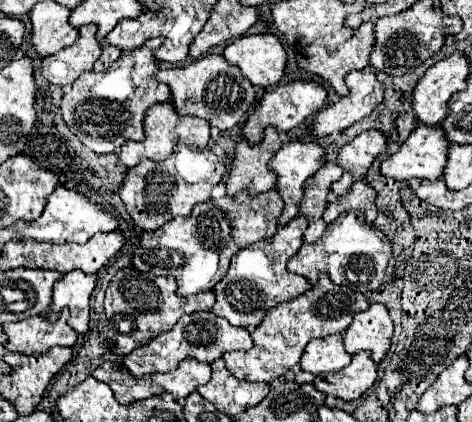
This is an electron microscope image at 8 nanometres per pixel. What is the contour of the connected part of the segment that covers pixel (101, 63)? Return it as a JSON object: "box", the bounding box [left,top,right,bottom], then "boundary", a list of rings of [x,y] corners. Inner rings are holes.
{"box":[93,42,123,72],"boundary":[[[101,42],[101,46],[103,46],[103,54],[101,54],[101,58],[95,62],[95,68],[93,68],[93,70],[97,70],[97,72],[103,72],[107,66],[111,66],[111,64],[123,54],[119,48],[111,46],[109,42]]]}

